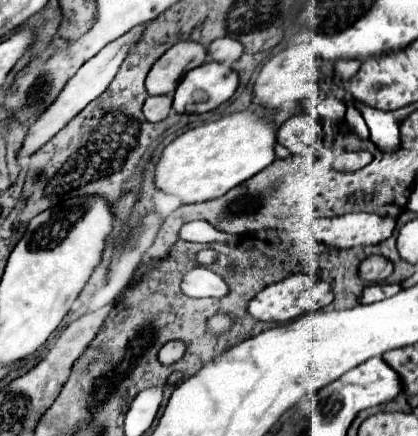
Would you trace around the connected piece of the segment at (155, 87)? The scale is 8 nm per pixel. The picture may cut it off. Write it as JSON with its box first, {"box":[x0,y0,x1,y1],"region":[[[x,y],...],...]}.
{"box":[146,42,206,96],"region":[[[178,42],[170,50],[166,50],[152,66],[146,76],[146,90],[150,96],[158,94],[174,94],[182,76],[206,62],[206,48],[200,42]]]}

